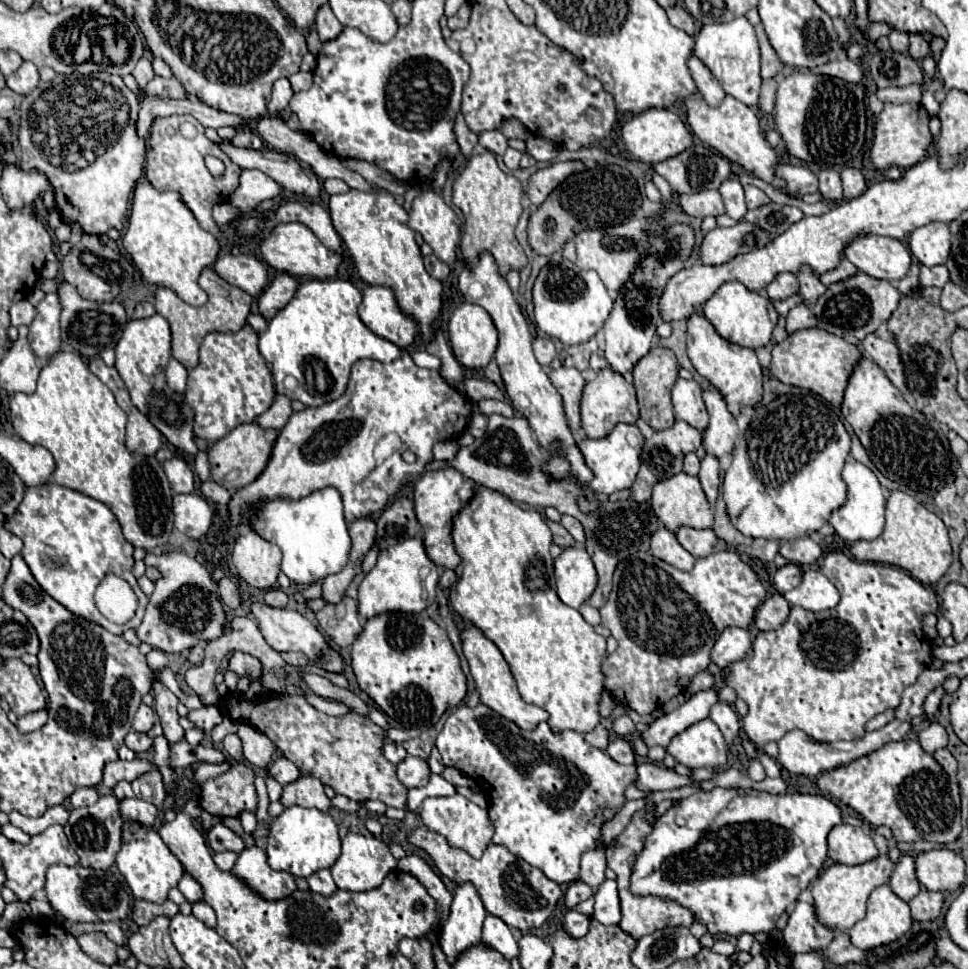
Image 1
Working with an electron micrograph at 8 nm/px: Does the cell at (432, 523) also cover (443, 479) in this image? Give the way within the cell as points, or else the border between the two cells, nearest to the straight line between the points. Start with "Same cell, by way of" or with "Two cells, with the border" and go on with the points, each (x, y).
Same cell, by way of (432, 522)

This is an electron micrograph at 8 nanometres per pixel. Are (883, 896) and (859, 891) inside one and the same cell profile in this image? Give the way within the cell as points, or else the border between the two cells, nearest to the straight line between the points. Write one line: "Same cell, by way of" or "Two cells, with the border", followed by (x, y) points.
Two cells, with the border (848, 931), (859, 920), (865, 918), (866, 905), (871, 892), (879, 886), (888, 885)

